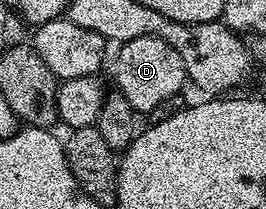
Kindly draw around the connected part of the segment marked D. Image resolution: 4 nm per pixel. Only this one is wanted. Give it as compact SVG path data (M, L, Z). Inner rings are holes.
M141 36L131 39L118 47L119 55L115 58L114 85L129 100L136 112L148 112L169 96L180 93L188 81L185 64L181 64L181 56L165 40Z

